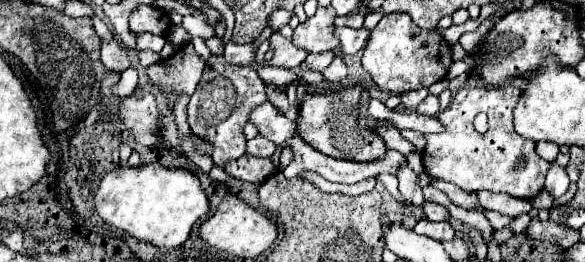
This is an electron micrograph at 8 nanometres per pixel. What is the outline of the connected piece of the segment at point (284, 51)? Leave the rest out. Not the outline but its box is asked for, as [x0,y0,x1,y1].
[270,32,308,68]

